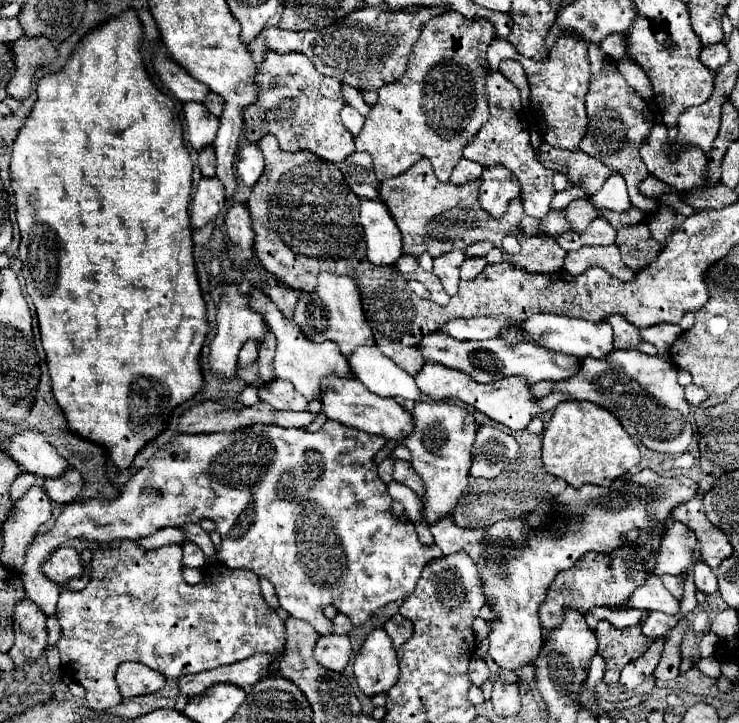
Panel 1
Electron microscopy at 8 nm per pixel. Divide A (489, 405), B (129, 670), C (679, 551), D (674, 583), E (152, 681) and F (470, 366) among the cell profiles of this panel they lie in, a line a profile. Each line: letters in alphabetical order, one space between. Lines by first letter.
A
B E
C
D
F

